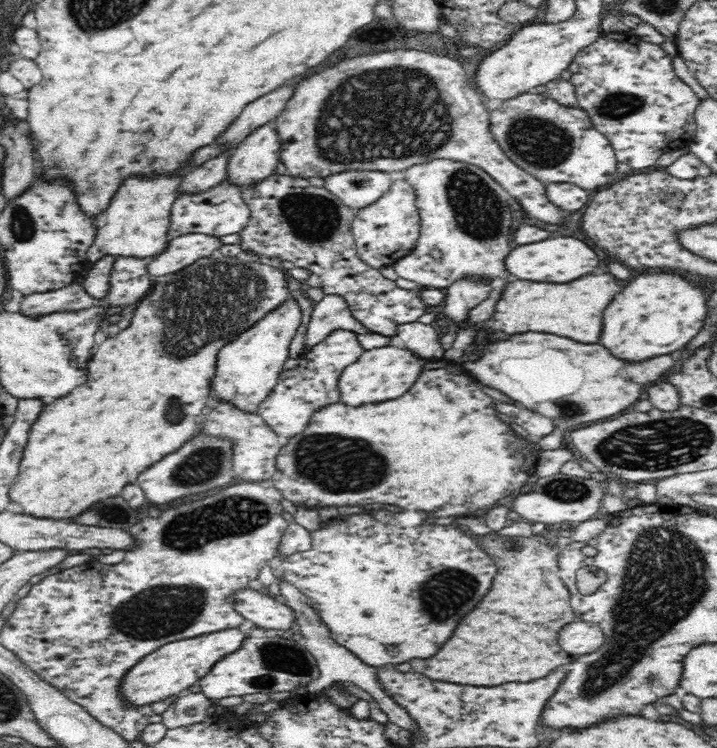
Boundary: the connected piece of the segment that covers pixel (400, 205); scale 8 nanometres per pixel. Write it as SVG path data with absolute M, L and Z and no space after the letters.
M395 176L390 190L376 202L356 211L351 229L356 251L362 261L374 268L394 264L409 255L418 240L420 216L415 207L414 189L401 177Z

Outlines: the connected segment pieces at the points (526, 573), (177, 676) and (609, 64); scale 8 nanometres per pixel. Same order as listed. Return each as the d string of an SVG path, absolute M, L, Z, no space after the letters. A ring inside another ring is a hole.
M482 535L480 538L474 536L473 539L474 542L477 542L477 545L482 548L482 551L486 552L491 559L494 558L494 564L496 564L496 570L498 570L498 572L496 572L496 576L494 576L494 580L492 580L490 590L488 590L486 596L478 602L478 606L476 606L474 610L470 610L470 612L462 618L462 622L458 622L454 634L448 638L448 642L442 646L442 650L438 650L438 654L434 654L432 658L410 659L406 662L405 667L421 674L422 676L437 681L470 686L498 686L498 684L502 684L502 682L530 682L530 680L536 680L536 678L544 678L544 676L548 676L548 674L550 674L552 670L556 670L556 668L559 670L560 668L567 667L575 657L568 654L565 650L562 650L562 647L558 646L556 638L558 638L558 630L560 630L564 624L570 624L576 620L576 613L574 613L574 609L570 604L570 592L568 592L568 587L566 586L566 583L564 583L564 579L560 577L560 565L558 565L558 560L561 558L562 552L560 541L557 543L552 543L551 541L542 543L537 541L534 537L500 537L496 535Z
M237 628L220 630L212 634L204 634L198 638L186 638L169 642L154 652L148 653L140 662L129 668L119 682L120 697L129 708L142 708L156 702L178 698L188 692L193 684L206 676L219 658L234 652L246 637Z
M600 36L591 45L578 50L567 68L576 89L578 107L588 112L596 129L610 141L618 162L626 162L632 169L654 167L658 156L669 150L677 153L687 150L696 130L694 109L700 98L675 75L671 57L659 44L642 40L640 44L636 44L636 40L620 42Z

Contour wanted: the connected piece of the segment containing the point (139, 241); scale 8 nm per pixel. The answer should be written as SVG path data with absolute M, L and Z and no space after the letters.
M215 143L201 146L187 158L185 167L173 173L156 174L156 176L126 176L118 186L114 198L97 216L99 222L94 244L88 249L88 262L96 263L106 254L142 257L144 259L161 253L167 245L169 237L167 230L170 226L171 208L177 197L182 178L188 172L202 166L207 160L219 155L221 148Z

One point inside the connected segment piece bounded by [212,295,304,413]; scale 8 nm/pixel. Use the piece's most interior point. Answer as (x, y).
(249, 367)

